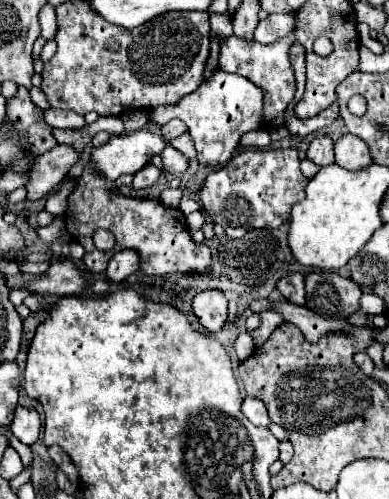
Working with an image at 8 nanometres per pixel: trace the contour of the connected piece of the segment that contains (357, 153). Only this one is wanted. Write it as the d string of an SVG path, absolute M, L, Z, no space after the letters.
M353 134L341 136L334 144L334 153L335 164L339 164L341 168L351 170L351 172L353 170L363 170L363 168L373 164L367 144Z

